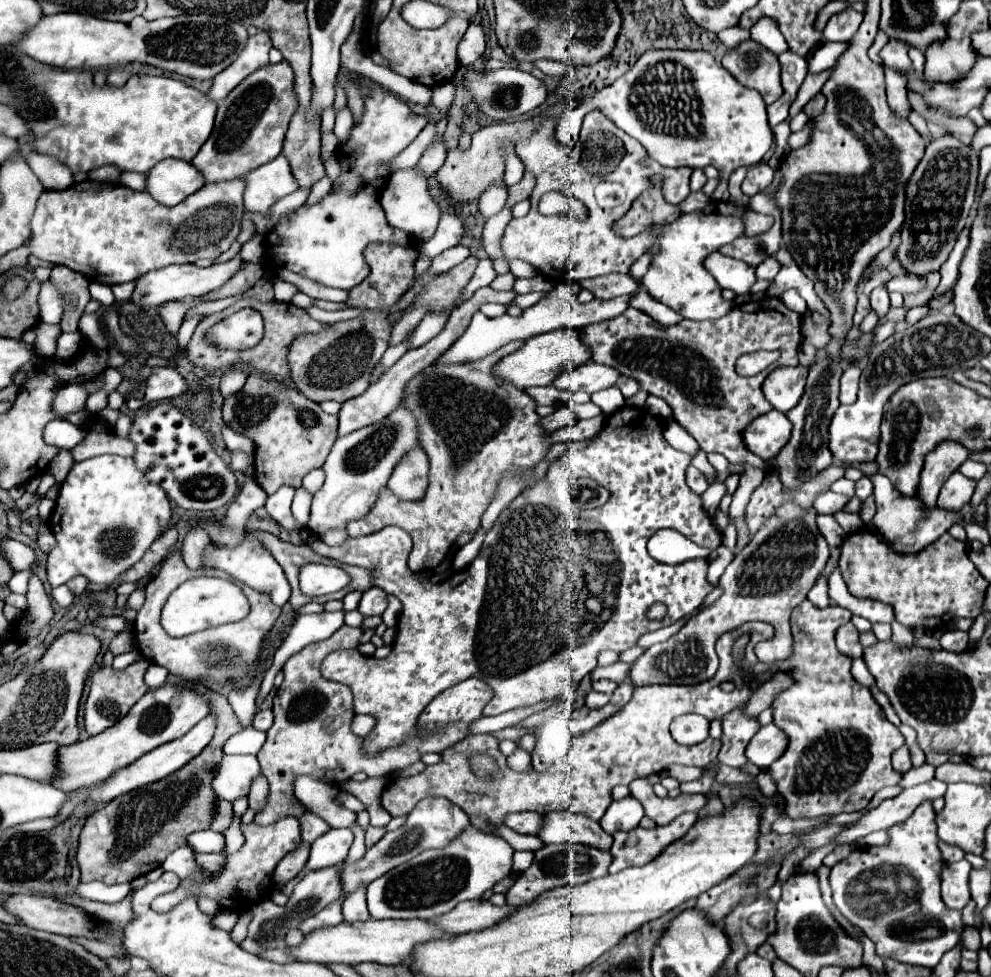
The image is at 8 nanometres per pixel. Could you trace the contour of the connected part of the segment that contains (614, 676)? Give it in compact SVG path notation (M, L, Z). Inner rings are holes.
M616 662L616 664L610 664L610 666L596 666L590 674L592 682L596 680L602 680L602 678L608 678L608 680L614 680L614 682L622 682L624 680L624 672L628 670L628 664L622 664L622 662Z

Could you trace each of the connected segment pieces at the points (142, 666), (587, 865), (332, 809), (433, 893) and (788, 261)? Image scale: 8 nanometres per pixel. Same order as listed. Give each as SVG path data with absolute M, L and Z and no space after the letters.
M140 658L138 662L130 664L124 670L114 670L112 666L100 666L92 678L90 678L90 694L84 706L84 730L90 736L96 736L100 732L104 732L106 728L114 726L116 722L120 722L128 710L136 704L136 700L140 700L150 688L144 682L144 674L148 670L150 662Z
M548 844L534 852L532 866L518 876L516 884L506 894L506 902L526 906L532 900L536 900L540 894L552 888L566 886L566 884L584 884L588 880L602 878L608 874L610 860L612 860L610 852L604 852L586 844Z
M298 776L294 784L294 792L308 812L326 820L332 828L348 828L352 820L356 820L356 814L346 810L338 802L338 788L330 784L312 780L310 776Z
M472 824L460 832L448 846L444 848L428 848L426 852L414 856L406 864L394 868L392 872L384 874L380 880L374 880L368 886L368 910L370 916L380 920L380 918L424 918L432 920L440 914L450 912L458 902L462 900L476 900L480 898L486 890L490 890L496 882L506 878L512 870L512 854L514 848L504 840L494 834L482 832L474 828Z
M782 246L780 252L776 254L776 260L780 262L782 270L776 274L776 278L772 280L772 284L768 286L766 294L770 296L782 296L786 290L794 288L808 304L808 308L814 308L816 312L820 312L826 320L826 324L830 324L830 312L824 306L824 302L818 298L818 294L814 292L814 284L810 278L806 278L806 274L798 268L798 264L792 260L792 256L788 254L788 250Z

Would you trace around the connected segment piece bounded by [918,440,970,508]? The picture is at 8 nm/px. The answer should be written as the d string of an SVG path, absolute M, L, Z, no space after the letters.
M942 440L928 456L922 470L918 498L930 508L936 506L938 492L944 480L970 456L970 450L956 440Z

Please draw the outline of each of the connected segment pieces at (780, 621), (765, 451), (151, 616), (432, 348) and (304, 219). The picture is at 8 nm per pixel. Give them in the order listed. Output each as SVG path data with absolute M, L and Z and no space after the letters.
M782 504L720 576L718 586L722 588L722 596L688 618L668 642L654 644L638 656L630 666L628 680L634 686L704 682L716 672L716 640L752 620L772 624L776 638L792 636L790 612L806 598L828 558L830 550L816 526L816 512L812 508L796 508L796 504Z
M772 410L756 418L744 430L744 442L748 444L748 448L752 448L752 452L768 460L772 456L778 456L778 452L788 444L790 432L792 422L786 418L786 414Z
M172 552L162 562L158 574L154 578L150 578L150 582L146 584L146 602L138 610L138 616L134 620L138 650L150 662L168 668L170 674L176 674L184 680L204 678L204 680L210 680L212 684L226 684L226 682L240 684L242 680L248 680L248 676L252 674L252 666L256 664L256 660L260 656L262 640L274 626L276 618L280 616L280 608L276 608L268 600L268 596L260 596L258 592L244 588L244 594L246 594L252 610L244 620L240 620L240 624L224 624L224 626L210 628L206 632L198 632L192 636L172 638L160 626L160 610L162 610L164 602L168 600L168 596L176 590L176 586L180 586L182 582L186 582L194 576L200 576L200 570L194 572L194 570L186 568L180 552Z
M480 288L476 290L464 304L460 304L460 308L456 306L444 326L444 330L440 332L440 336L434 336L428 344L412 350L412 352L406 352L394 366L390 366L376 382L372 382L368 386L368 390L352 400L346 400L344 406L340 408L338 412L338 436L346 436L348 432L352 430L358 430L358 428L364 428L368 424L374 424L376 420L382 420L384 416L388 416L388 412L392 412L392 408L396 408L404 396L404 388L408 384L408 380L412 380L418 372L422 372L424 368L428 368L430 364L436 362L436 356L440 356L440 352L446 352L450 346L452 346L452 340L456 340L456 336L460 336L464 332L464 328L468 328L470 324L470 318L472 314L486 302L498 302L498 304L510 304L512 300L516 298L516 292L496 292L492 288Z
M362 74L356 76L360 84L368 88L368 94L364 96L360 122L352 126L348 140L338 146L340 176L320 202L300 206L280 218L280 222L266 234L264 260L268 270L286 268L318 284L344 290L352 290L370 274L370 266L364 260L368 244L388 242L402 248L414 246L414 238L408 232L392 228L386 222L380 206L380 192L392 174L390 160L396 158L428 124L426 116L412 112L406 102L384 90L382 84L372 82Z

